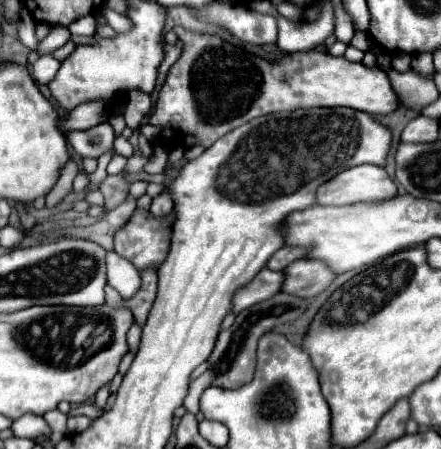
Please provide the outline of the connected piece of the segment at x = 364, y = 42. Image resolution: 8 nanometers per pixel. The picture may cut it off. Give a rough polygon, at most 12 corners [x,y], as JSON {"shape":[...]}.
{"shape":[[355,31],[349,45],[361,51],[371,47],[369,33]]}

